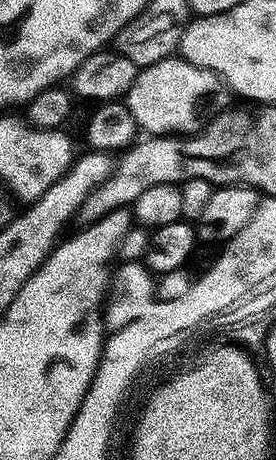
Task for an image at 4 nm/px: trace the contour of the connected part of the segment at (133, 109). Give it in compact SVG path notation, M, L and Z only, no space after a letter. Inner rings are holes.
M177 56L160 60L146 67L137 77L134 86L125 97L125 105L131 119L152 137L172 134L193 134L199 126L195 124L203 102L214 94L219 78L214 72L195 67Z

